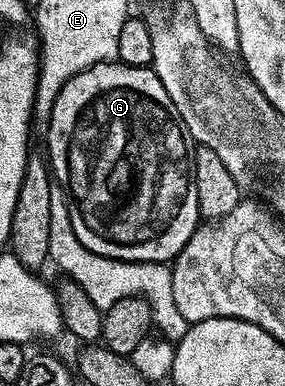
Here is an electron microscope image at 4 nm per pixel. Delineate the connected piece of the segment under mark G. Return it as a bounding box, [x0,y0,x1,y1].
[45,63,201,263]

